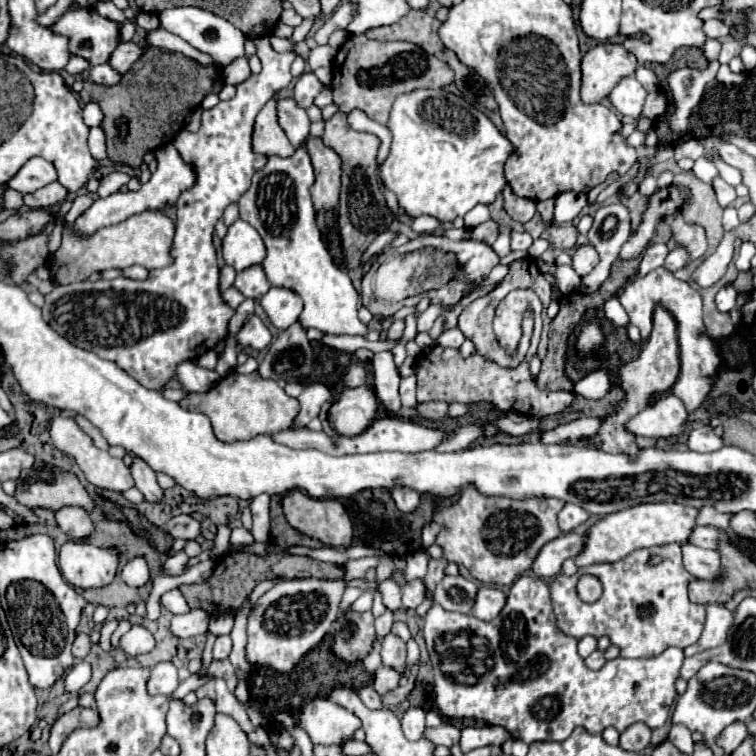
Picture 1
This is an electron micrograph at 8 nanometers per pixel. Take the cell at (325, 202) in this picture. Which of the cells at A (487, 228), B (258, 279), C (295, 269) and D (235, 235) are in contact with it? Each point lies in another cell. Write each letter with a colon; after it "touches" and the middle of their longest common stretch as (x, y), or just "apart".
A: apart
B: apart
C: touches (314, 179)
D: apart

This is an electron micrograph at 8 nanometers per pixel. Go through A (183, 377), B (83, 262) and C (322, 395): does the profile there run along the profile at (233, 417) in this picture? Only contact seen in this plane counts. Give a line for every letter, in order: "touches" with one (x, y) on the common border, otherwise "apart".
A: touches (206, 390)
B: apart
C: touches (298, 412)

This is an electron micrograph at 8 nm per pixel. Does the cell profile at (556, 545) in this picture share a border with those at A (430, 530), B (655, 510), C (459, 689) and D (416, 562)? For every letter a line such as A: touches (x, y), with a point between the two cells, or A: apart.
A: apart
B: touches (582, 548)
C: touches (538, 576)
D: apart

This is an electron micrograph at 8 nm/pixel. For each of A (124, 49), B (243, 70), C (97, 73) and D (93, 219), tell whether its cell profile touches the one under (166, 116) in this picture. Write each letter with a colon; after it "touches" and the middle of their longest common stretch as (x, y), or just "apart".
A: touches (135, 61)
B: touches (222, 75)
C: touches (106, 85)
D: touches (161, 146)

